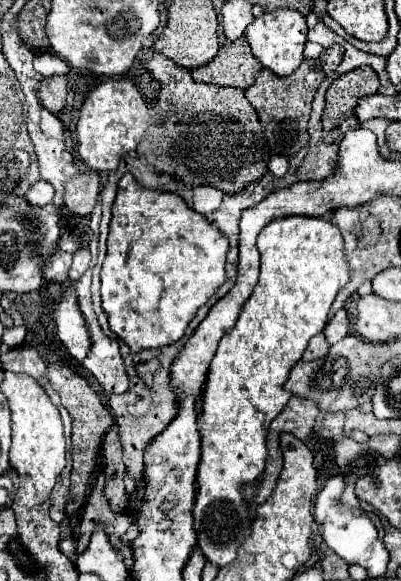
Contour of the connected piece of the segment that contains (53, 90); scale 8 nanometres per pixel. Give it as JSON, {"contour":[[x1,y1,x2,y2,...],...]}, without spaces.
{"contour":[[50,76,50,78,42,78,38,96,40,96,44,108,50,110,52,114,56,114,66,104,66,92,68,92,66,76]]}

